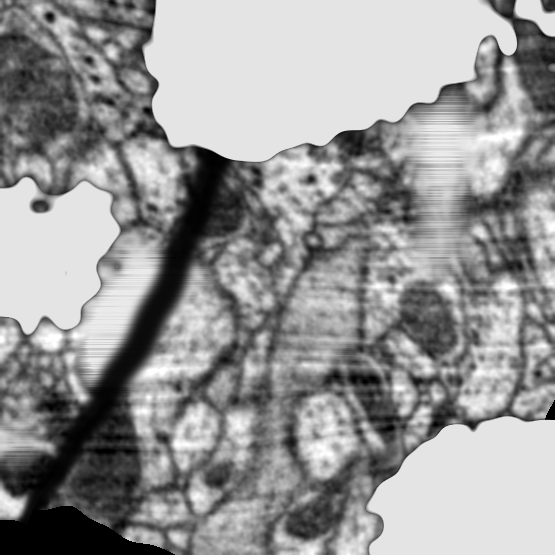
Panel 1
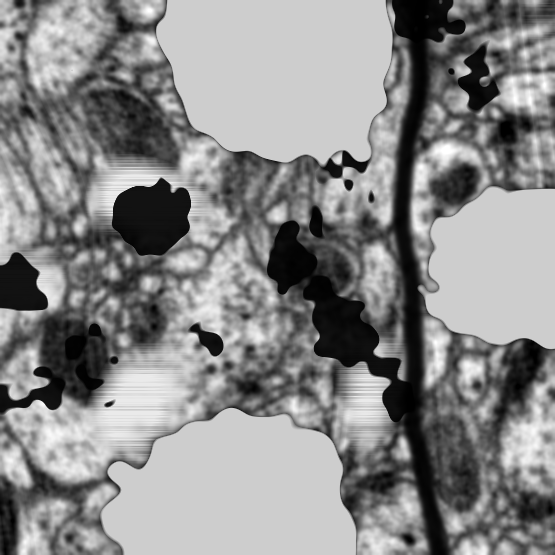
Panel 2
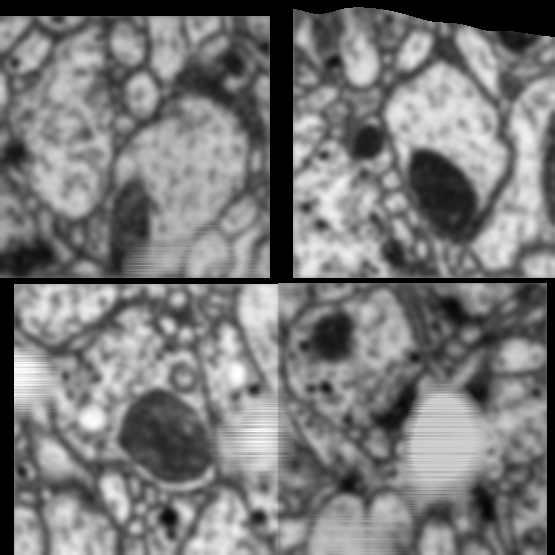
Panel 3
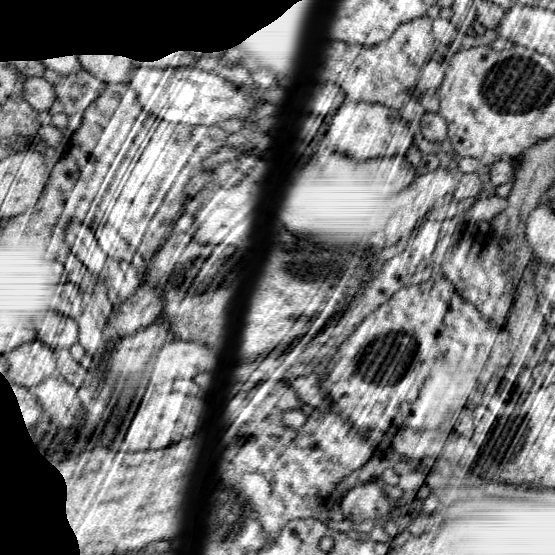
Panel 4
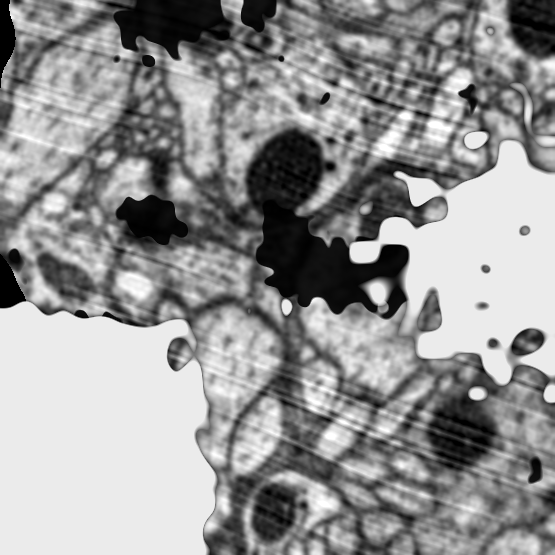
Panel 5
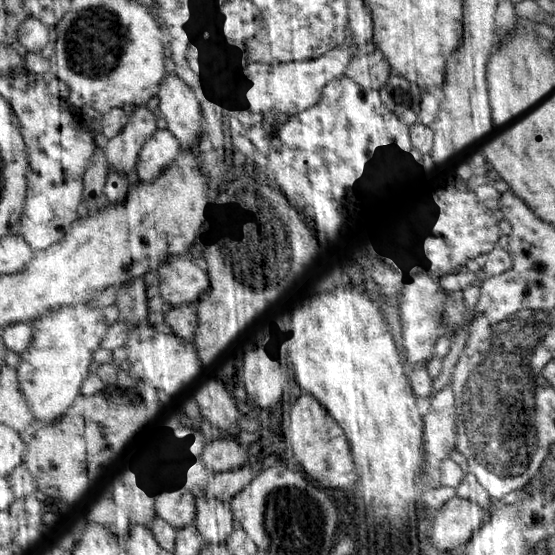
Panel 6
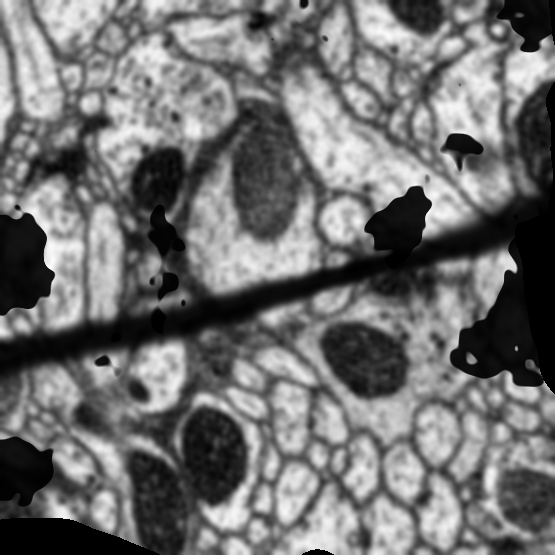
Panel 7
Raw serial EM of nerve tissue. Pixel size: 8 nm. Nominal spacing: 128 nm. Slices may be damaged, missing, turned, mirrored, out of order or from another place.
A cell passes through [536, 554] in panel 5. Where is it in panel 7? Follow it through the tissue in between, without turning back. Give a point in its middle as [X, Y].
[436, 427]

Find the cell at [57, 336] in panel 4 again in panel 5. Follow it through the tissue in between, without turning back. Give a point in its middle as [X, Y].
[341, 539]

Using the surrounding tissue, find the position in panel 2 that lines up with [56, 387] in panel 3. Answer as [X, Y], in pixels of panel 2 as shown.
[234, 216]

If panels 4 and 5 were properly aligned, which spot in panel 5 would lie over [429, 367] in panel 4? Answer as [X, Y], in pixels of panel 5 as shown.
[281, 132]

